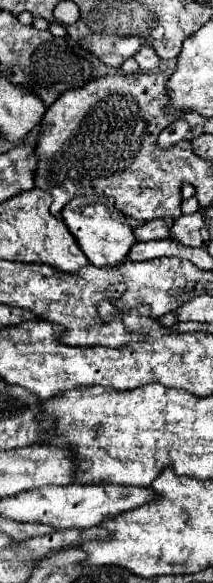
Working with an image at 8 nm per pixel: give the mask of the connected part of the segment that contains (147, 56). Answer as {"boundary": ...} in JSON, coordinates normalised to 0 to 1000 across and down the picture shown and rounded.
{"boundary":[[[685,77],[657,84],[657,87],[629,94],[629,101],[638,101],[657,122],[671,123],[732,118],[742,115],[742,108],[751,108],[751,101],[742,101],[732,87],[714,84],[704,77]]]}

